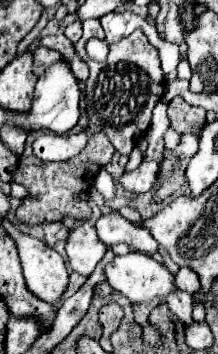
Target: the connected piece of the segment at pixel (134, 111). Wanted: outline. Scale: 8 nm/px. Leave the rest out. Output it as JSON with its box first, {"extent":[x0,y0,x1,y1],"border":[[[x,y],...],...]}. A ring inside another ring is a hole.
{"extent":[34,20,164,160],"border":[[[86,20],[84,24],[84,34],[82,34],[82,42],[80,42],[80,52],[78,56],[88,64],[90,68],[90,76],[86,80],[86,114],[88,114],[88,128],[82,130],[80,134],[42,134],[34,140],[34,154],[40,158],[40,160],[68,160],[68,158],[74,158],[84,146],[86,142],[98,134],[98,132],[104,132],[108,136],[108,140],[114,144],[114,148],[120,152],[120,154],[130,154],[132,148],[136,146],[136,142],[144,136],[144,132],[148,130],[150,126],[150,120],[152,120],[152,110],[156,106],[156,102],[162,98],[164,94],[164,74],[162,74],[162,68],[160,68],[160,58],[158,58],[158,50],[148,42],[148,38],[142,34],[142,30],[134,30],[130,36],[122,38],[120,42],[116,44],[110,44],[110,52],[108,52],[108,58],[106,62],[94,62],[86,56],[86,50],[84,50],[84,44],[86,40],[90,40],[90,36],[94,38],[104,38],[104,30],[98,26],[92,24],[92,20]]]}

